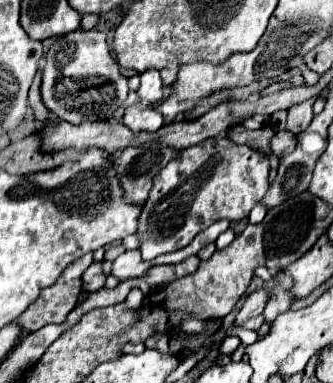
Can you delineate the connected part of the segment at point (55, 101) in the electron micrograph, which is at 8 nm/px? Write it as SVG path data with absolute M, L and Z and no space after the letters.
M73 30L59 36L45 58L41 96L45 106L69 124L107 120L127 98L127 78L119 74L119 64L111 56L105 32Z

